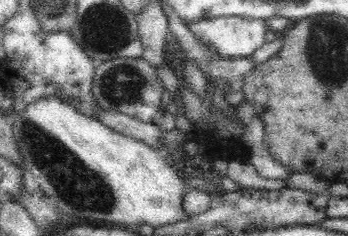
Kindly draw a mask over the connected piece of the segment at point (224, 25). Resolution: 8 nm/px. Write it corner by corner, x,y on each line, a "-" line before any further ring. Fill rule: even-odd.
220,16
184,22
196,40
205,45
214,45
222,57
247,57
254,54
262,44
269,27
264,19
241,16

